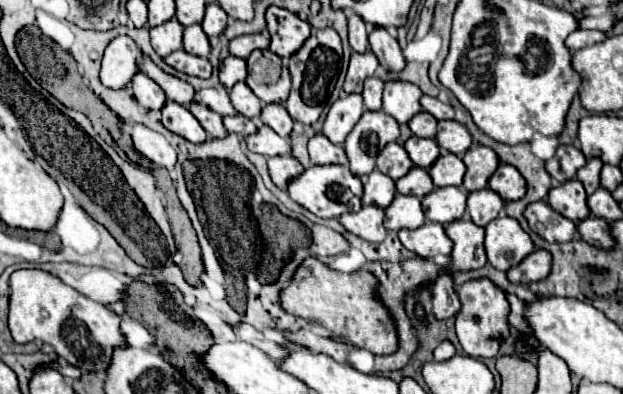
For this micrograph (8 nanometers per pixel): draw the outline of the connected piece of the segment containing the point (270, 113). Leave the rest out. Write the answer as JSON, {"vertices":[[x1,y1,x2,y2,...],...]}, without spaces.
{"vertices":[[265,104,261,110,261,120,283,138,287,138,293,130,293,120,283,108,283,104]]}

